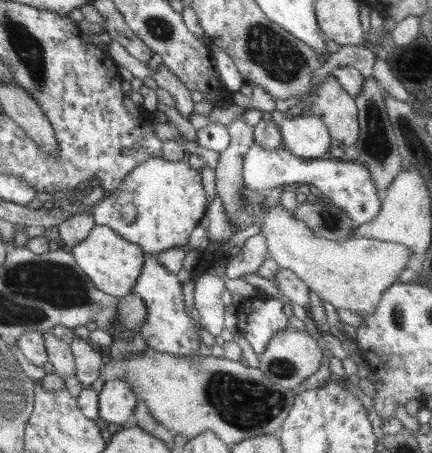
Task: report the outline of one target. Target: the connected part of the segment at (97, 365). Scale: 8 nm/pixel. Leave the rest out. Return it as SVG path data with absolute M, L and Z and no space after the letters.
M77 335L70 343L70 348L75 358L75 377L83 388L88 388L98 380L103 369L102 354L98 353L95 345L86 343Z

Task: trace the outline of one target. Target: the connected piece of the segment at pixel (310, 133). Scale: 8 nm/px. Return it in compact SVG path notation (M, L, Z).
M295 112L285 115L279 131L286 150L301 159L320 159L330 147L328 127L320 118L306 113Z

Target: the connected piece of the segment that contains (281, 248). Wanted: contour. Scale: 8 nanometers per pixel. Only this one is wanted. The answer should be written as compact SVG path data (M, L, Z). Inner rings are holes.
M279 202L267 213L261 208L255 212L255 222L260 220L261 232L266 237L267 256L275 260L279 268L287 268L294 272L300 280L308 285L321 299L328 301L335 308L344 308L358 314L371 315L377 307L382 294L398 282L400 272L407 268L411 252L404 245L389 243L373 238L352 236L346 240L328 240L313 234L311 228L298 220L290 210L286 210Z

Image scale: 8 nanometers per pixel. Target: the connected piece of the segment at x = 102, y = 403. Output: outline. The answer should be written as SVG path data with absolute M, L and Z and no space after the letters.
M124 380L106 381L99 396L99 416L106 422L123 425L132 416L138 396Z

